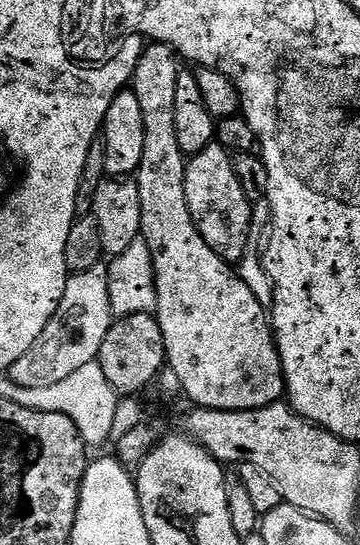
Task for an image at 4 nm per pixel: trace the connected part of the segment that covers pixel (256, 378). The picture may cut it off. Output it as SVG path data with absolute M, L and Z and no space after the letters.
M150 43L141 51L139 62L133 71L131 90L143 106L143 162L139 162L135 183L139 186L139 203L143 206L140 239L147 242L153 259L153 277L157 287L156 317L163 330L165 359L168 371L175 374L180 391L186 392L199 408L211 410L259 410L263 406L278 403L286 395L285 375L277 353L277 341L273 339L273 326L266 305L251 294L251 286L243 282L236 271L207 242L187 210L185 193L185 165L187 157L179 150L179 138L175 138L175 82L183 70L179 57L171 46Z

